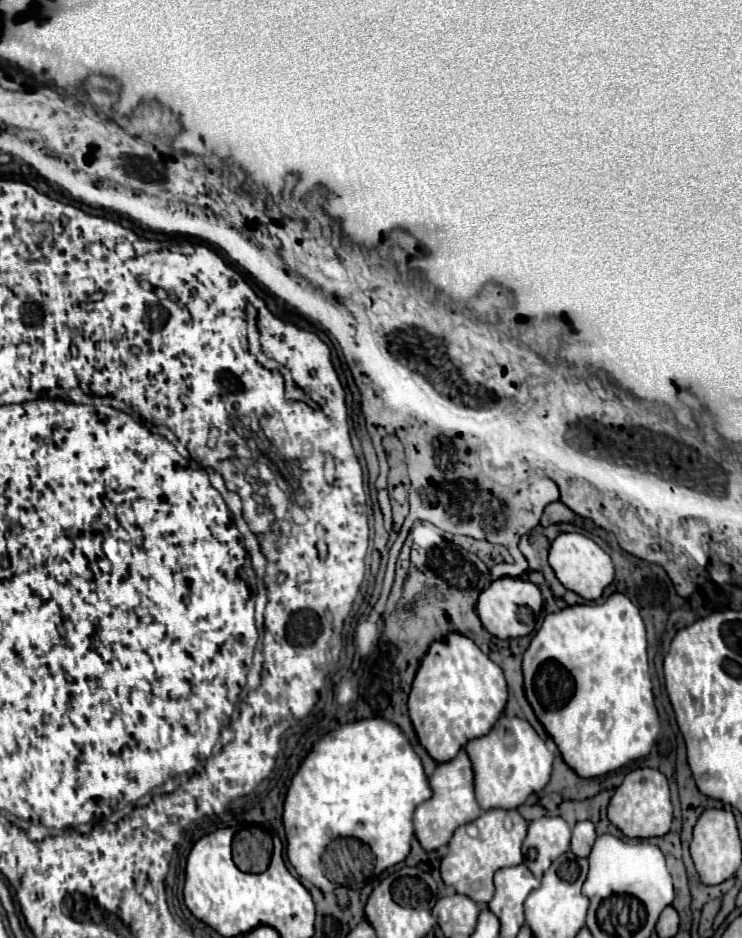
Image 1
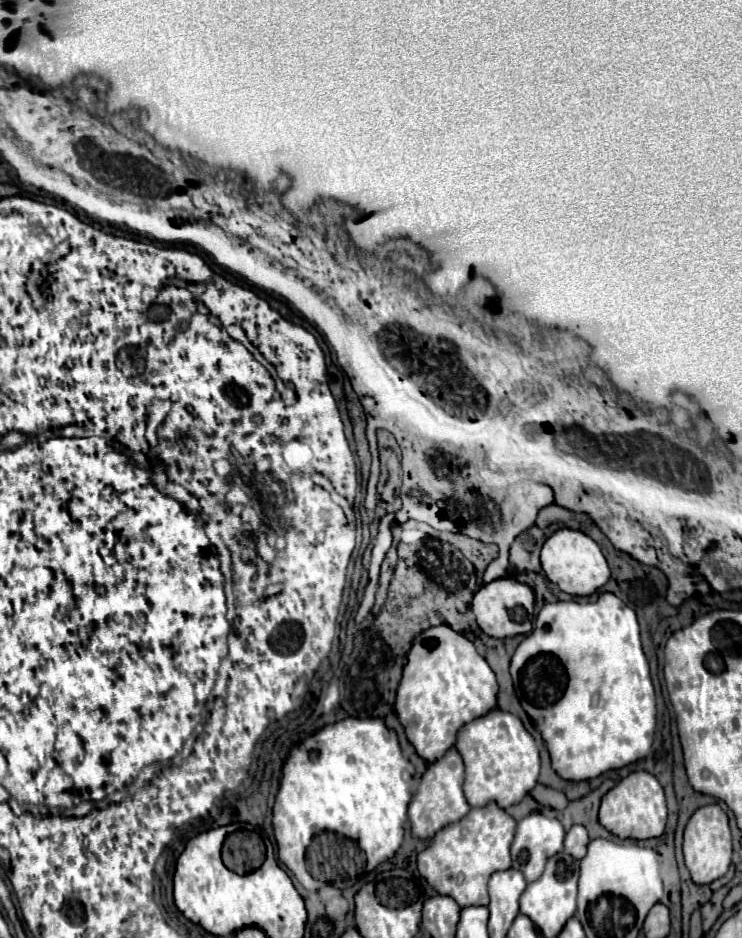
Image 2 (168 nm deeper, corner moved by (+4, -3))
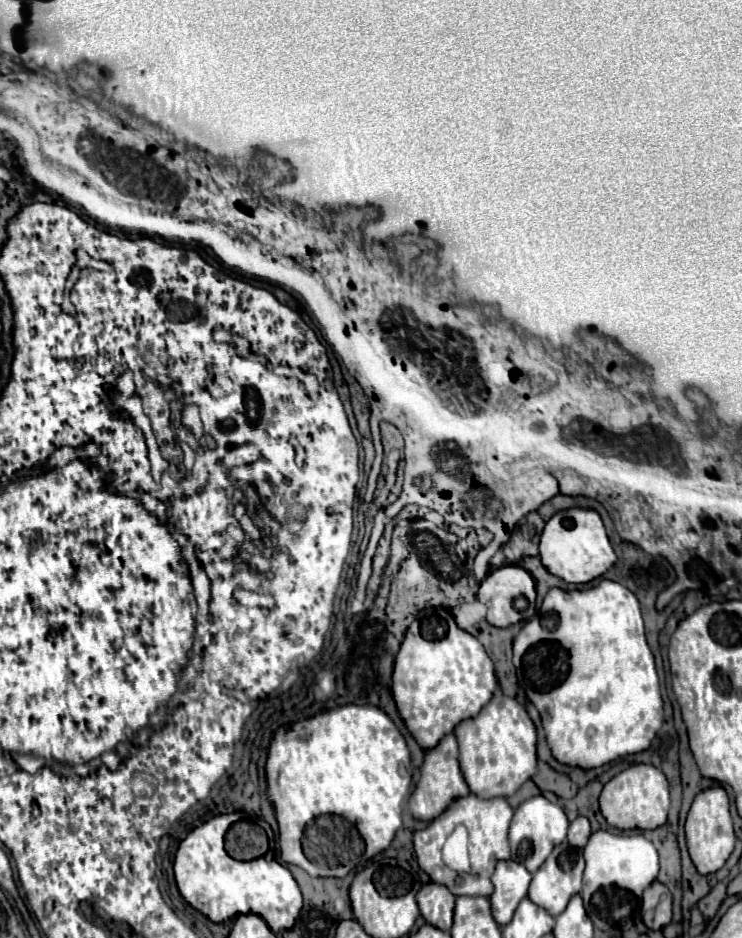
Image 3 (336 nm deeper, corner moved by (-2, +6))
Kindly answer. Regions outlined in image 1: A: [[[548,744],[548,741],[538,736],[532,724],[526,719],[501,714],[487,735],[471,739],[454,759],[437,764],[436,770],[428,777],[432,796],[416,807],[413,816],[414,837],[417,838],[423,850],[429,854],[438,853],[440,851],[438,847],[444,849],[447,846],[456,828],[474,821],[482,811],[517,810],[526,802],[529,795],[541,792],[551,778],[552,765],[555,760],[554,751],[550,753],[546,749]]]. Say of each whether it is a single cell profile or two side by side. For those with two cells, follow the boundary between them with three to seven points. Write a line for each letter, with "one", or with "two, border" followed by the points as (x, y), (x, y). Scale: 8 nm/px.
A: two, border (465, 749), (474, 777), (473, 790), (475, 800), (482, 810)

